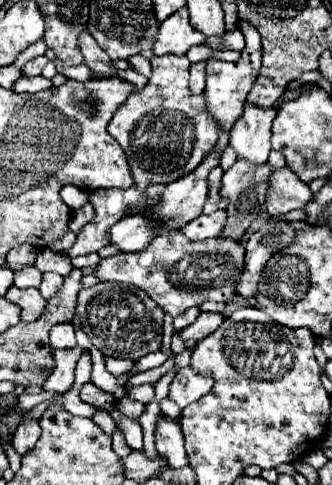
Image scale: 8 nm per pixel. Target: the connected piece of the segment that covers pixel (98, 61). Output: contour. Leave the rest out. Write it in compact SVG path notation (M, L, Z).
M84 31L84 33L78 37L78 45L80 45L80 51L82 51L84 63L86 63L90 69L100 71L100 73L108 73L110 77L116 75L116 69L112 67L110 57L96 45L94 37L90 37L88 31Z

